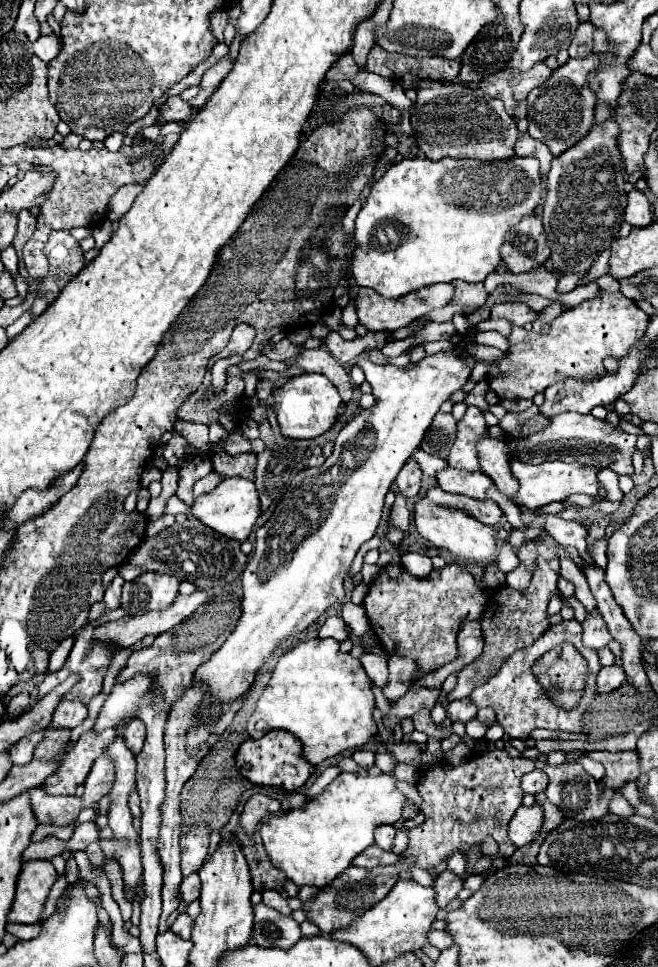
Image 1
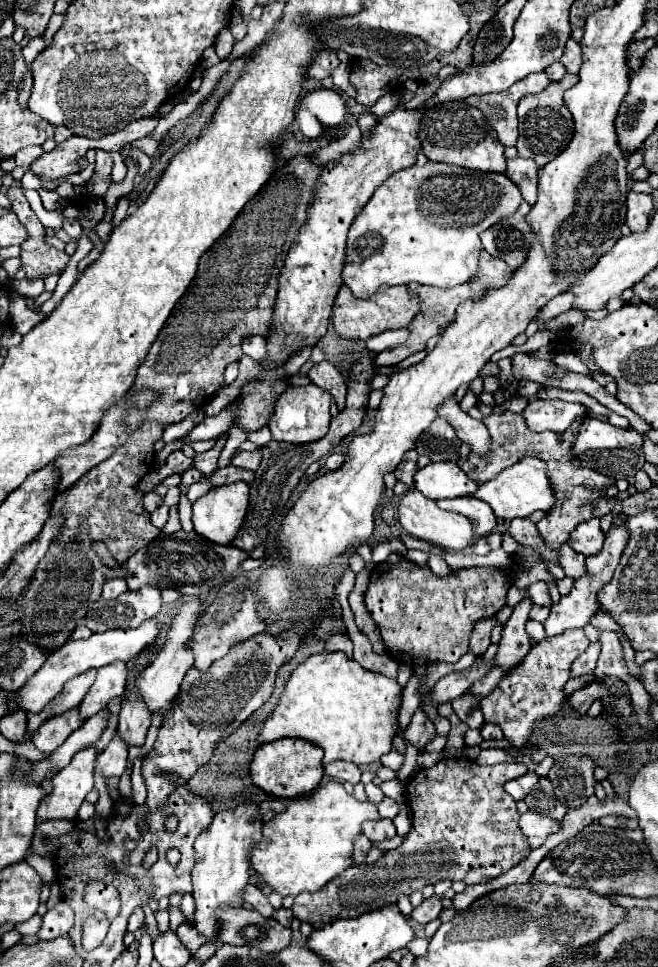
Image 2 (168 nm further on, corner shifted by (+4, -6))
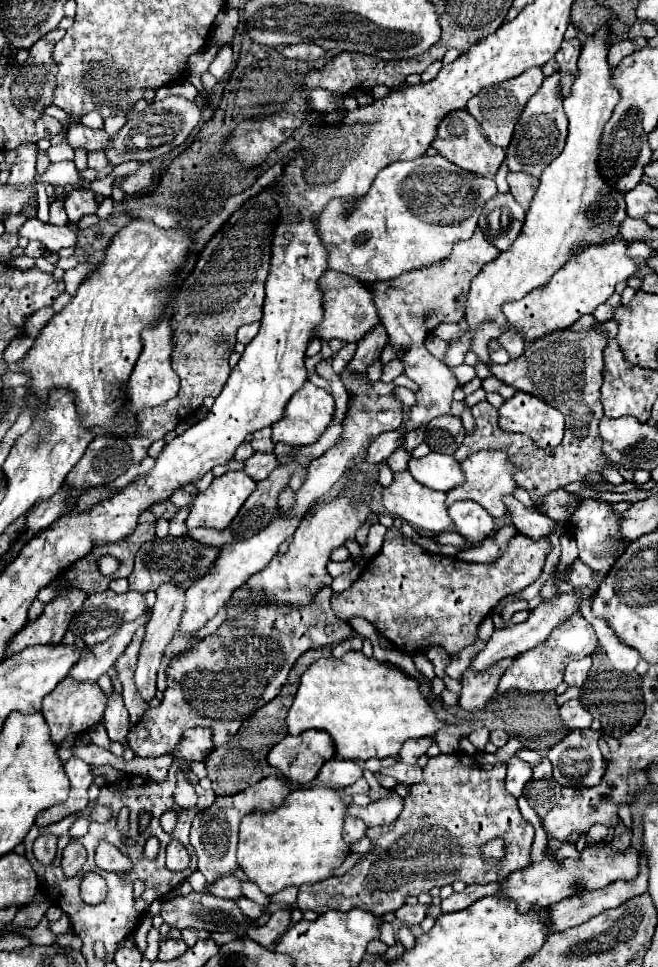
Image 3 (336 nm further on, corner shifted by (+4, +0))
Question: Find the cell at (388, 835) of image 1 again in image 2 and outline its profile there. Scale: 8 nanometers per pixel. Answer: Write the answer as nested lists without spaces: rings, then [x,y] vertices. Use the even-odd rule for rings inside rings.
[[[377,819],[377,821],[367,821],[363,823],[361,831],[369,837],[369,841],[383,841],[389,837],[395,837],[395,825],[391,819]]]

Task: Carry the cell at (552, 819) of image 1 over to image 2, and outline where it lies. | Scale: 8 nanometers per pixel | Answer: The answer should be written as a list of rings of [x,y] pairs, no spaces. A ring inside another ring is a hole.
[[[539,777],[539,783],[533,787],[533,791],[525,797],[525,803],[531,811],[543,813],[547,817],[553,817],[557,821],[561,821],[567,813],[569,807],[565,807],[559,799],[555,799],[553,793],[553,785],[547,777]]]

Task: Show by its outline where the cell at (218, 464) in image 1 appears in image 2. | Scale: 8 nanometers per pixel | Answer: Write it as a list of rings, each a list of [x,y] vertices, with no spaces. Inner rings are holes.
[[[261,449],[251,451],[251,453],[239,453],[231,459],[231,465],[241,467],[241,469],[251,469],[251,471],[255,471],[259,463],[261,463]]]

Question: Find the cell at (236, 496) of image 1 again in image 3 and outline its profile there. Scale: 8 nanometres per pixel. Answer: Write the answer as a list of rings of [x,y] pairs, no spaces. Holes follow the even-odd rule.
[[[229,471],[215,477],[213,483],[193,501],[187,527],[225,529],[253,489],[255,481],[245,471]]]

